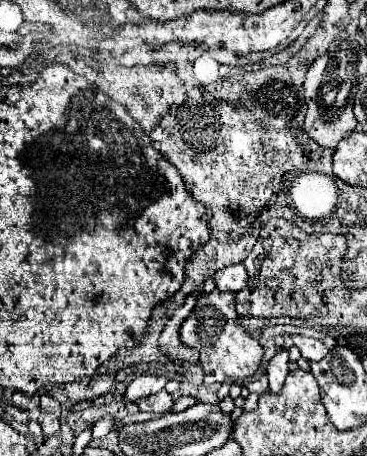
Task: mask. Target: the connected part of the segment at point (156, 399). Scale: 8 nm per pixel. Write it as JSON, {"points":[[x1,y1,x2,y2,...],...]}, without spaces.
{"points":[[162,389,160,393,154,393,150,397,140,399,136,405,140,407,140,411,148,411,148,413,168,413,172,409,172,405,174,405,174,399,172,399,172,395,166,389]]}

